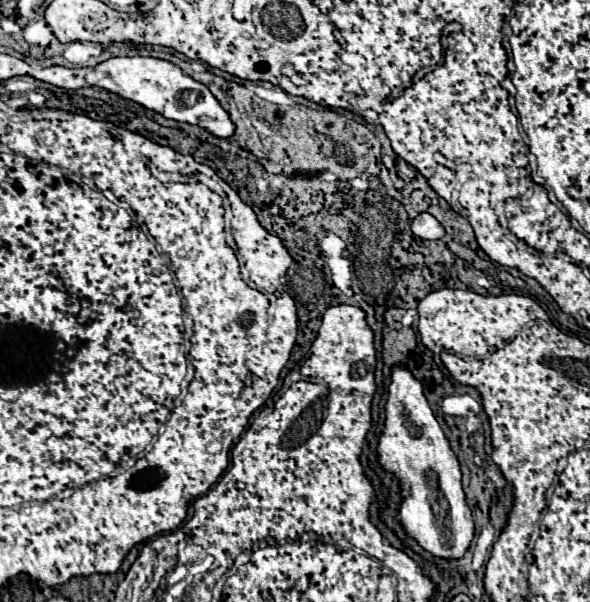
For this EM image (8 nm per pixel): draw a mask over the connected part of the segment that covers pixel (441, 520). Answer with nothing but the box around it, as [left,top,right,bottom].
[378,364,474,558]

